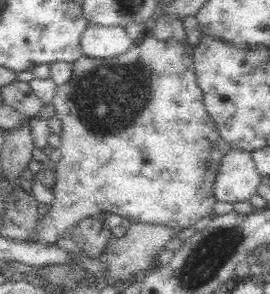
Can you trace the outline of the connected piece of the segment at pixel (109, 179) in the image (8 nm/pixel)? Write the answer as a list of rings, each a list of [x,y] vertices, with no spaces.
[[[146,33],[141,36],[140,43],[136,41],[135,45],[122,55],[107,57],[107,59],[80,56],[74,62],[73,75],[70,81],[56,88],[52,105],[54,107],[54,115],[61,121],[62,131],[60,135],[62,142],[58,149],[61,153],[61,158],[56,166],[56,182],[51,188],[54,193],[52,208],[37,223],[33,241],[54,245],[57,243],[58,237],[68,235],[72,231],[72,227],[78,225],[78,221],[82,221],[84,217],[97,216],[101,212],[106,214],[116,213],[122,218],[129,219],[132,224],[162,225],[176,231],[191,228],[202,217],[214,214],[215,201],[212,189],[215,177],[223,155],[229,153],[231,148],[219,137],[216,124],[214,124],[214,120],[210,119],[210,115],[206,111],[202,90],[198,89],[195,79],[192,57],[188,54],[187,49],[183,45],[176,43],[173,38],[159,41]]]

